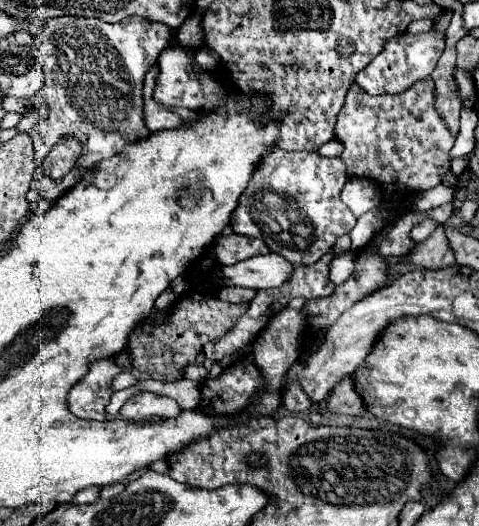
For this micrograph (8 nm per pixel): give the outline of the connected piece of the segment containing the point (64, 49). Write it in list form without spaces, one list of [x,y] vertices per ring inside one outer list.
[[[59,17],[45,21],[43,29],[31,29],[31,35],[35,37],[43,71],[47,73],[47,85],[39,97],[51,105],[51,117],[29,131],[35,147],[35,161],[41,163],[65,133],[79,133],[77,139],[83,143],[83,155],[79,157],[77,167],[61,181],[45,177],[41,169],[33,175],[31,189],[45,201],[55,203],[81,175],[95,169],[99,161],[109,159],[127,145],[151,135],[143,115],[143,81],[159,53],[169,47],[171,29],[163,23],[147,25],[145,21],[139,21],[139,17],[115,25],[99,19]]]

